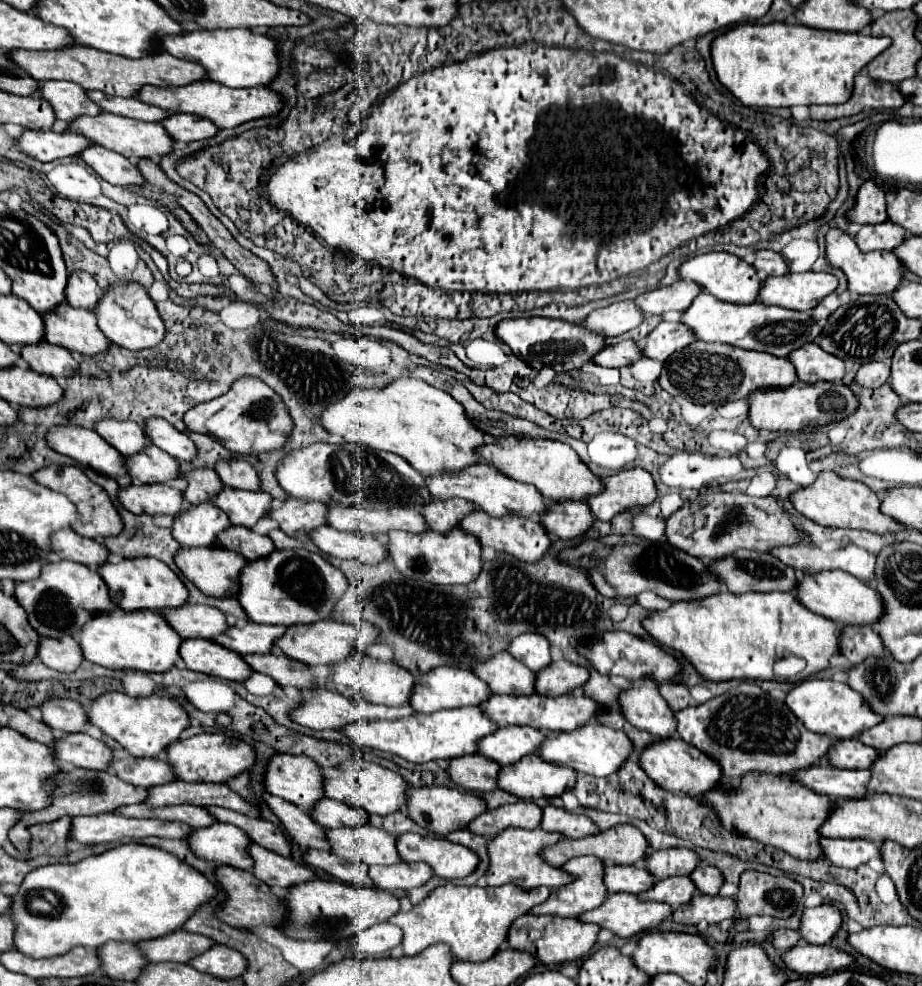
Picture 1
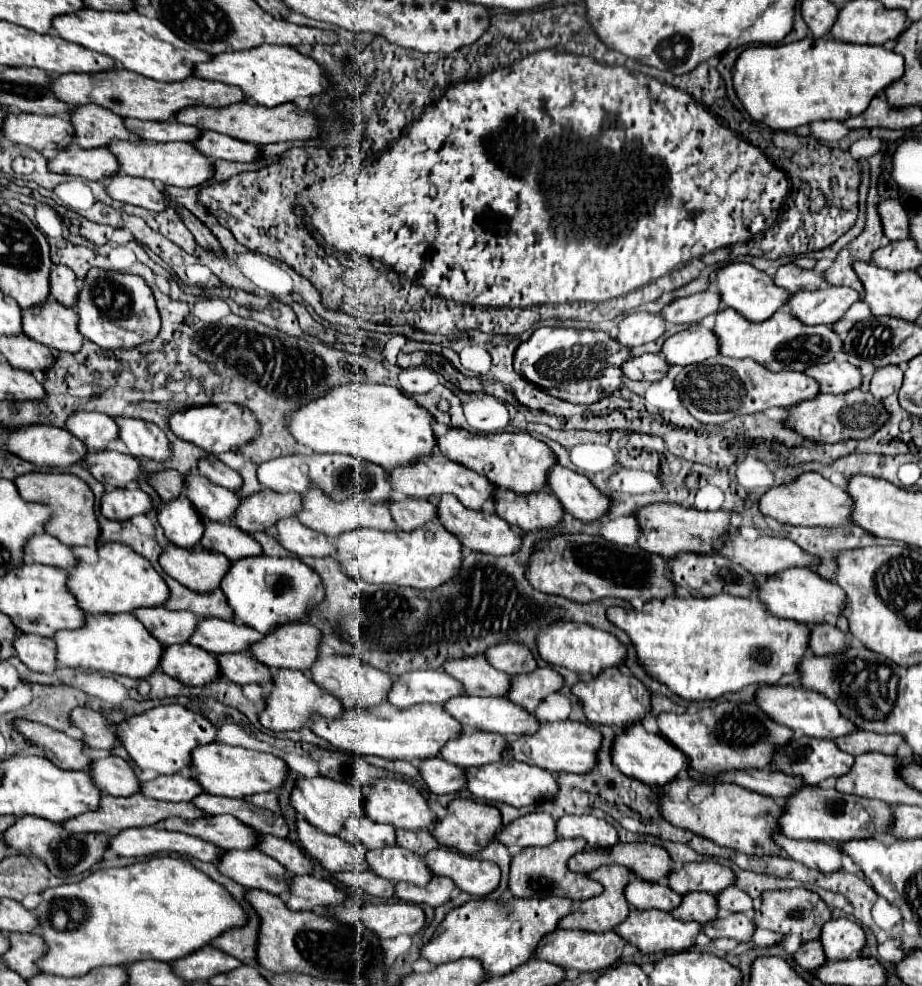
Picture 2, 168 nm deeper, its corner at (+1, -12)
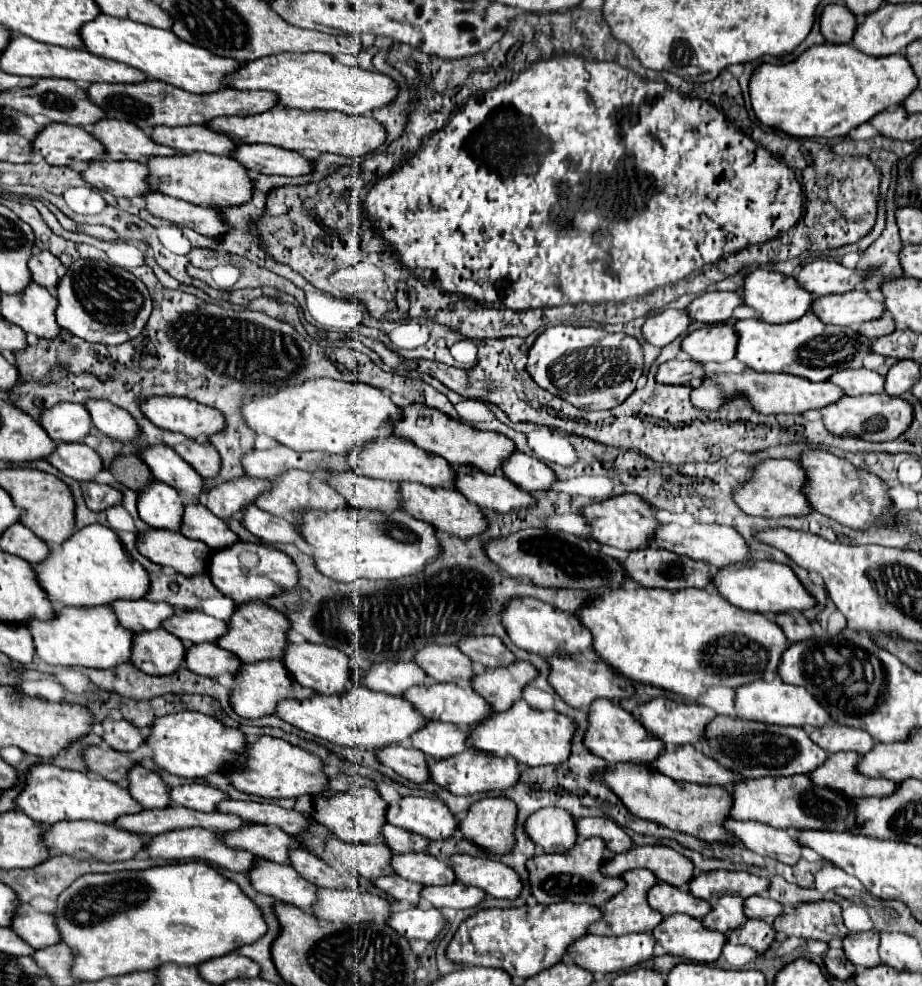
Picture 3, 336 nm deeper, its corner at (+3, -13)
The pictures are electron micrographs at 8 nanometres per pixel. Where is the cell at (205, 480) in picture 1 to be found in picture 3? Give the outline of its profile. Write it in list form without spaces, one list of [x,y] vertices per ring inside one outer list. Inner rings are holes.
[[[120,456],[112,462],[110,472],[128,488],[142,492],[148,482],[154,480],[150,468],[146,466],[146,462],[142,462],[138,456]]]

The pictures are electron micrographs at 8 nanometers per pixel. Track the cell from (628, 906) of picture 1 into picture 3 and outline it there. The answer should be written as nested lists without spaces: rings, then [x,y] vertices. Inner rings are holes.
[[[684,914],[664,916],[660,926],[652,930],[652,936],[668,954],[702,964],[714,962],[726,942],[724,934],[708,930],[700,920]]]

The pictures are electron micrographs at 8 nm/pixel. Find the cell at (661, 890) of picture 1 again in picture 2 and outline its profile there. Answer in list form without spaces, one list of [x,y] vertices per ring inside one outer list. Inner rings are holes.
[[[688,893],[684,895],[684,901],[680,907],[672,911],[674,917],[680,921],[698,921],[702,925],[714,921],[718,917],[718,901],[710,893]]]

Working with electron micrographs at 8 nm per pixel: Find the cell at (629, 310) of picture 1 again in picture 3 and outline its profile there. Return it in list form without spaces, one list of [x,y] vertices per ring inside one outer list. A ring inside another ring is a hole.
[[[664,310],[646,318],[642,326],[642,336],[646,338],[646,342],[662,348],[670,344],[674,338],[682,336],[688,324],[690,324],[690,318],[686,310]]]

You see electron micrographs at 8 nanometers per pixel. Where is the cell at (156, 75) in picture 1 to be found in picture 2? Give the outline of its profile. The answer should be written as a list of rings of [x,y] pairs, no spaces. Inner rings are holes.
[[[114,69],[110,73],[70,73],[70,75],[60,75],[58,79],[52,79],[52,91],[66,101],[68,105],[100,105],[118,117],[132,117],[132,119],[142,119],[142,121],[168,121],[172,119],[178,111],[184,107],[228,107],[234,103],[246,101],[242,89],[226,85],[226,83],[216,83],[208,79],[198,79],[190,77],[180,83],[160,83],[152,81],[148,77],[142,77],[138,73],[130,73],[126,69]]]

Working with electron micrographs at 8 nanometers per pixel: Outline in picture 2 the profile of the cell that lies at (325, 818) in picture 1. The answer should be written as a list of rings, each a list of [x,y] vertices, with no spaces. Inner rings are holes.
[[[368,817],[358,821],[346,821],[344,831],[340,833],[344,841],[364,843],[368,849],[382,849],[396,843],[396,829],[392,825],[380,825],[370,821]]]

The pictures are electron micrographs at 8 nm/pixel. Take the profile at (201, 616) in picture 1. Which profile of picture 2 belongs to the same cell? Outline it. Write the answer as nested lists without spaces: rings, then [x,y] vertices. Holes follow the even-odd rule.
[[[146,607],[136,609],[134,617],[146,625],[148,633],[162,641],[162,645],[186,643],[198,623],[196,615],[190,611],[168,611],[166,607]]]

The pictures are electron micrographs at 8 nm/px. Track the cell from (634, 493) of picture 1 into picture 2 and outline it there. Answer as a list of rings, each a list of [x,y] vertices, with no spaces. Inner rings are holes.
[[[554,465],[548,471],[548,489],[558,497],[564,511],[586,523],[606,515],[610,507],[610,499],[590,479],[562,465]]]

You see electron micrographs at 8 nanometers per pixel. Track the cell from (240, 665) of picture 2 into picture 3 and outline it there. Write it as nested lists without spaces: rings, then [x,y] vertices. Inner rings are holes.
[[[204,644],[204,646],[188,646],[186,654],[186,668],[200,676],[216,678],[220,674],[238,674],[242,668],[242,662],[230,654],[228,650],[216,646],[216,644]]]

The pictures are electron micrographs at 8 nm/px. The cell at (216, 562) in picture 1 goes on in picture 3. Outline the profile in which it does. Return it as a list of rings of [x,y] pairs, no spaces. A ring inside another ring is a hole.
[[[152,528],[142,538],[138,538],[140,552],[162,568],[174,568],[178,574],[198,576],[206,572],[210,548],[204,542],[188,540],[182,534],[172,534],[170,530]]]

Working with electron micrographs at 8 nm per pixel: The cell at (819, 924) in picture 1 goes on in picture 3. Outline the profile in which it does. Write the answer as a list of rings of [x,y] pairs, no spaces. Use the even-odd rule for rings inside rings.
[[[850,932],[842,940],[846,960],[856,966],[856,970],[866,970],[868,966],[880,964],[878,958],[878,932]]]

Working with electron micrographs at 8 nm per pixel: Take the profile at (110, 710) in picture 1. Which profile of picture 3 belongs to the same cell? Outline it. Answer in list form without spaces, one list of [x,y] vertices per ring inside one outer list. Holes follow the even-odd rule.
[[[176,712],[162,718],[156,718],[146,736],[148,748],[154,752],[154,762],[160,770],[182,778],[204,778],[210,772],[224,772],[238,764],[238,752],[246,744],[246,736],[236,730],[220,724],[212,716],[200,712]]]

